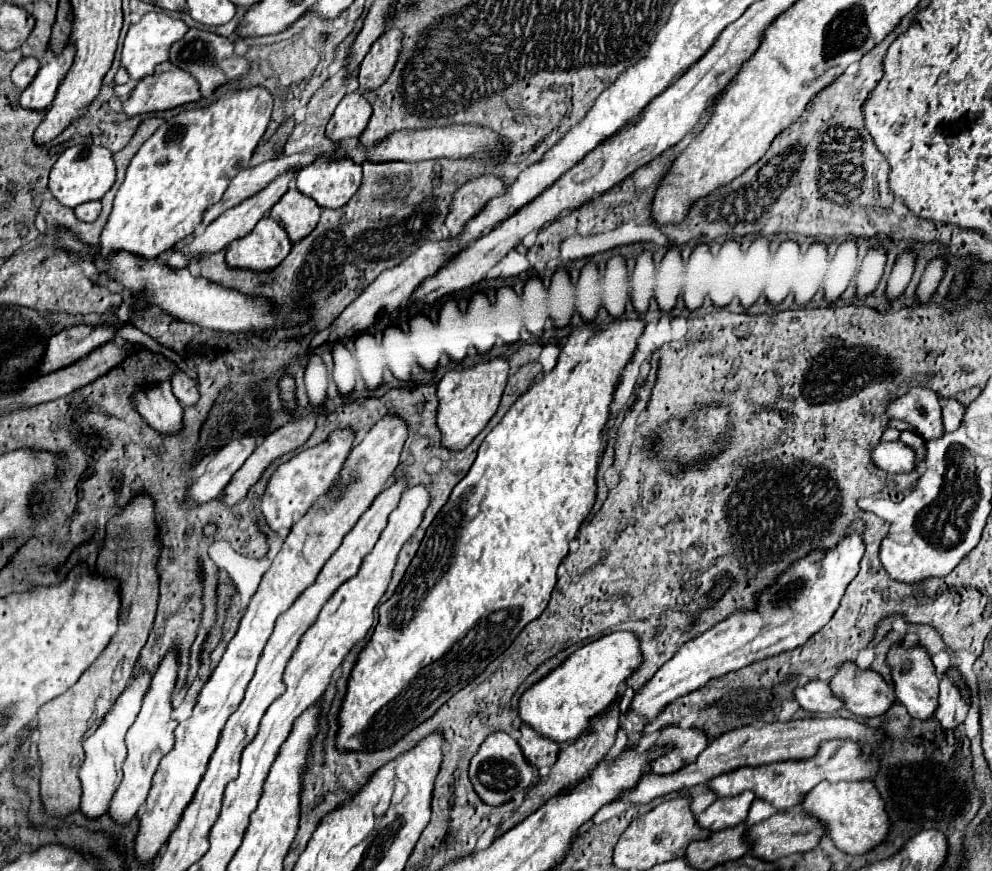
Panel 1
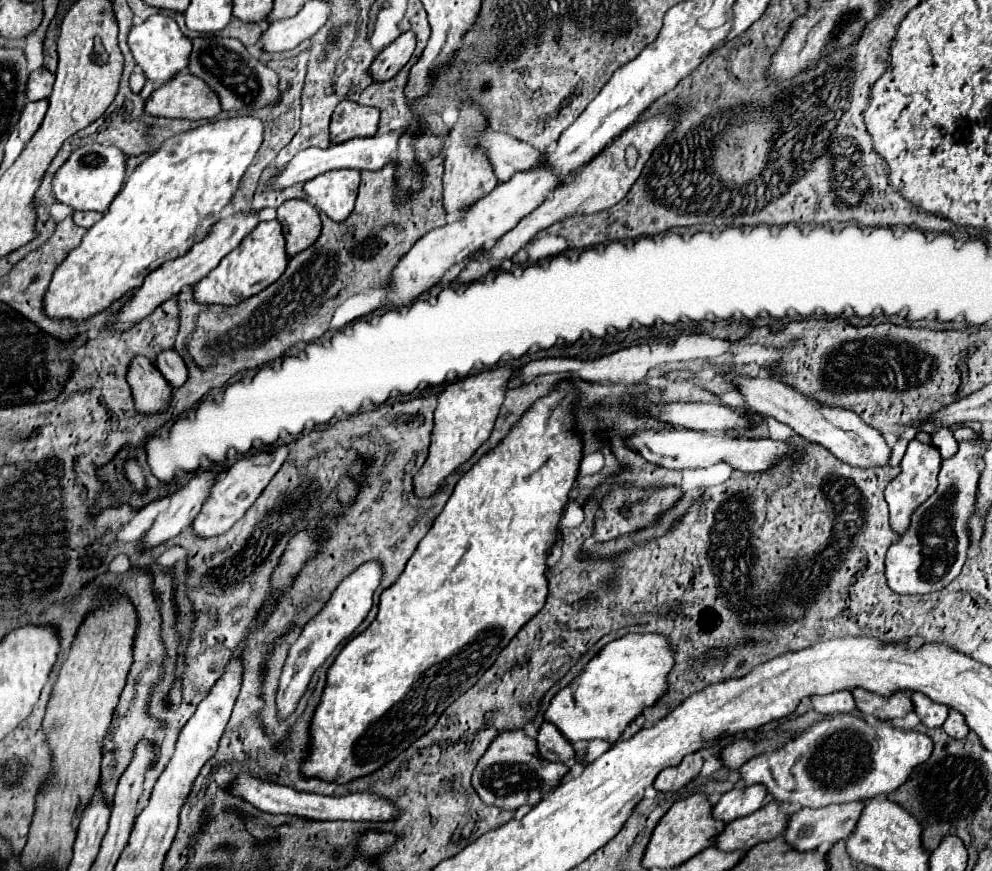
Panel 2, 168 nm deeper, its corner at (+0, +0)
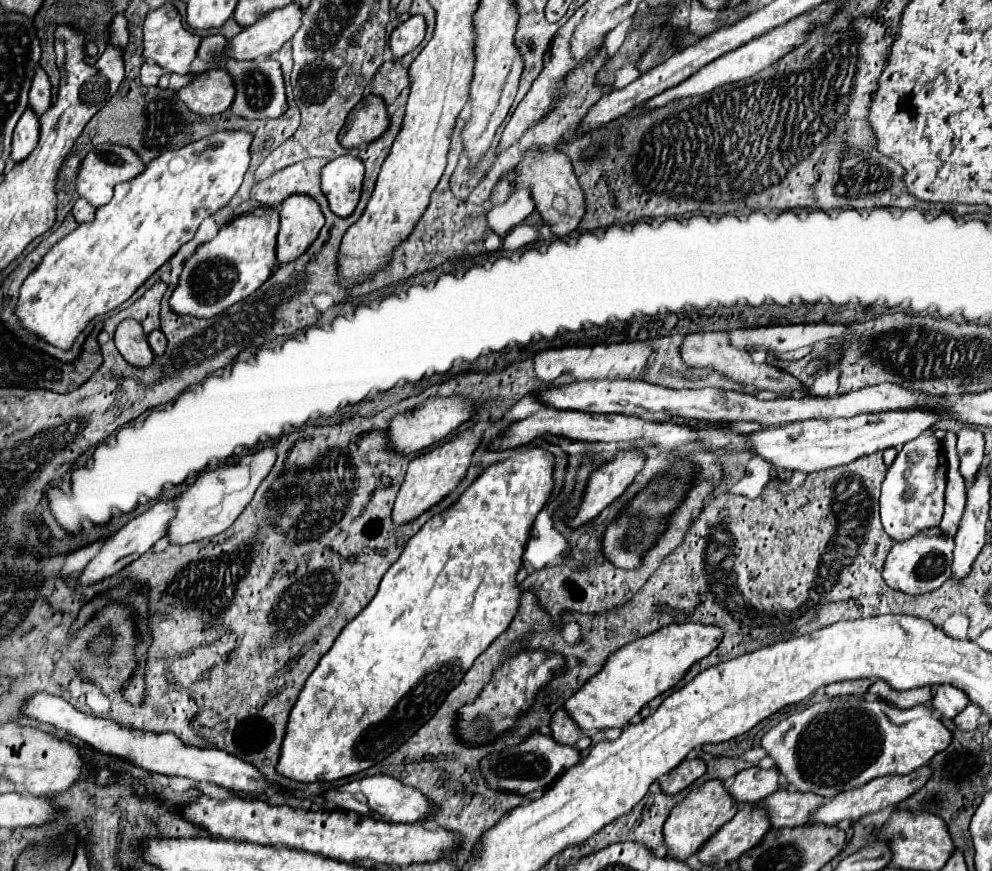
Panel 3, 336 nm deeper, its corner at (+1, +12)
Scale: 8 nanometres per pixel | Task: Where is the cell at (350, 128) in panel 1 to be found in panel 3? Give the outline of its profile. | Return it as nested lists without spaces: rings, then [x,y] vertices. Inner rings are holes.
[[[368,94],[364,96],[364,100],[358,102],[358,106],[348,116],[346,126],[338,136],[338,142],[346,148],[356,148],[362,142],[376,140],[386,128],[388,114],[384,100],[380,96]]]

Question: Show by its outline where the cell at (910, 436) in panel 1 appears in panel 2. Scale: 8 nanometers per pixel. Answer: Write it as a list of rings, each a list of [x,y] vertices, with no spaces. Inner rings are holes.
[[[911,440],[907,446],[907,452],[901,460],[901,472],[897,478],[889,482],[885,488],[885,502],[889,504],[889,522],[891,530],[899,536],[903,536],[911,524],[911,514],[935,492],[937,488],[937,474],[941,470],[943,458],[939,456],[939,450],[935,446],[921,444],[919,440]]]

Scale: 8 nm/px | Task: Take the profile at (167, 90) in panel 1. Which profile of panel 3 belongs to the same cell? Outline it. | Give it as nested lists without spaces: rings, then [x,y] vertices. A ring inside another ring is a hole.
[[[206,70],[196,74],[176,96],[196,114],[214,116],[230,108],[234,100],[234,84],[226,70]]]

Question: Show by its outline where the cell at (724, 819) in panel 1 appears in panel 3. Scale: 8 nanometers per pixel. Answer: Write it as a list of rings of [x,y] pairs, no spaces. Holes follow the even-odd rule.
[[[752,766],[748,770],[738,772],[734,776],[732,786],[728,788],[730,796],[738,804],[758,802],[776,790],[778,790],[778,770],[776,768],[764,770],[760,766]]]

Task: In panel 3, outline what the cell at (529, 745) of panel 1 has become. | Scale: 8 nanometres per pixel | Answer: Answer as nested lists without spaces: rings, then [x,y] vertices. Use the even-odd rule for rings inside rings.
[[[558,708],[554,714],[552,714],[552,720],[550,720],[550,730],[552,730],[552,738],[558,742],[558,744],[566,744],[566,746],[574,746],[582,750],[582,740],[584,740],[584,748],[590,746],[590,738],[584,734],[582,738],[582,730],[576,726],[576,722],[566,714],[564,708]]]

